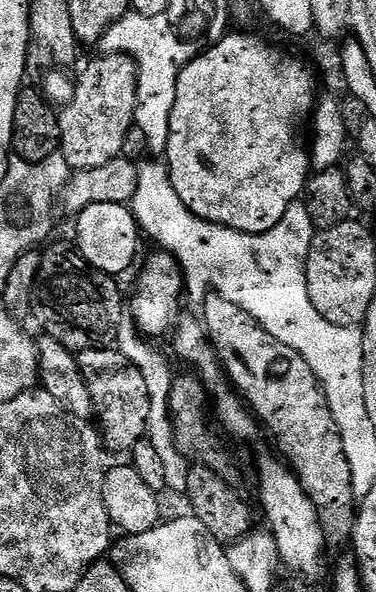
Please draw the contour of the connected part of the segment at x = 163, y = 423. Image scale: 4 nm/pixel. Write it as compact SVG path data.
M126 317L120 326L120 332L116 338L115 346L124 354L146 377L146 389L150 389L150 418L146 421L146 437L154 445L154 449L162 456L162 462L166 465L166 485L173 492L180 493L188 490L188 472L190 470L190 460L183 455L176 444L176 434L172 424L172 414L170 413L170 389L174 378L174 370L168 364L168 359L156 347L147 347L145 336L141 335L136 327L136 322L131 317Z

